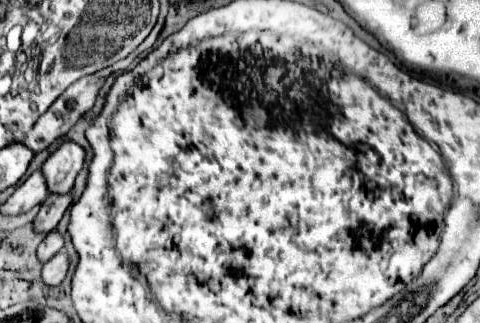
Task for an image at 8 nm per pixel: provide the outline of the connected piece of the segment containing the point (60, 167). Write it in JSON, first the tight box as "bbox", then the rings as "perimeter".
{"bbox":[41,142,85,194],"perimeter":[[[65,142],[41,166],[47,190],[51,194],[67,194],[73,186],[77,172],[83,168],[83,160],[85,160],[85,150],[75,142]]]}

